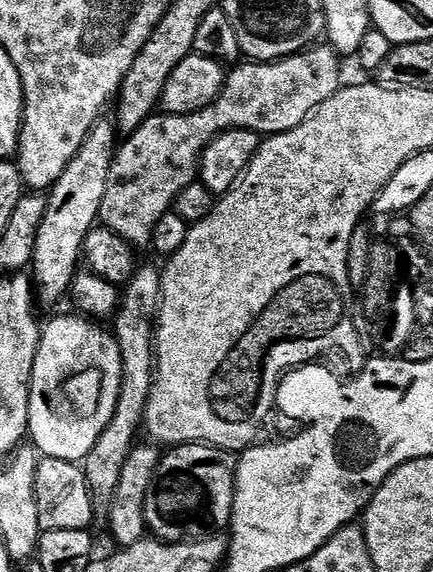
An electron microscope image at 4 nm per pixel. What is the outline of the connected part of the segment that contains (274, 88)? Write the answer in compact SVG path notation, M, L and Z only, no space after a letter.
M318 43L303 50L301 53L293 54L291 57L282 57L279 61L249 61L240 66L240 68L242 67L241 73L245 76L245 109L221 109L222 102L220 100L215 100L207 107L203 107L199 111L188 113L187 115L161 113L160 115L149 117L133 134L126 136L124 140L120 142L119 148L116 150L109 174L107 175L106 190L103 193L99 218L100 224L104 226L104 228L115 231L122 239L124 239L124 241L129 242L129 244L134 247L140 247L140 245L148 246L153 240L155 223L159 223L159 219L174 208L178 194L198 180L199 170L201 168L201 153L210 143L212 143L213 140L216 139L218 135L225 133L228 129L250 129L252 133L272 135L275 133L282 133L283 131L291 131L295 127L299 127L299 123L306 121L306 119L309 118L318 107L323 103L327 103L327 99L331 99L331 95L335 95L337 90L342 88L343 80L341 81L341 64L343 64L342 58L334 51L332 45L328 43Z

